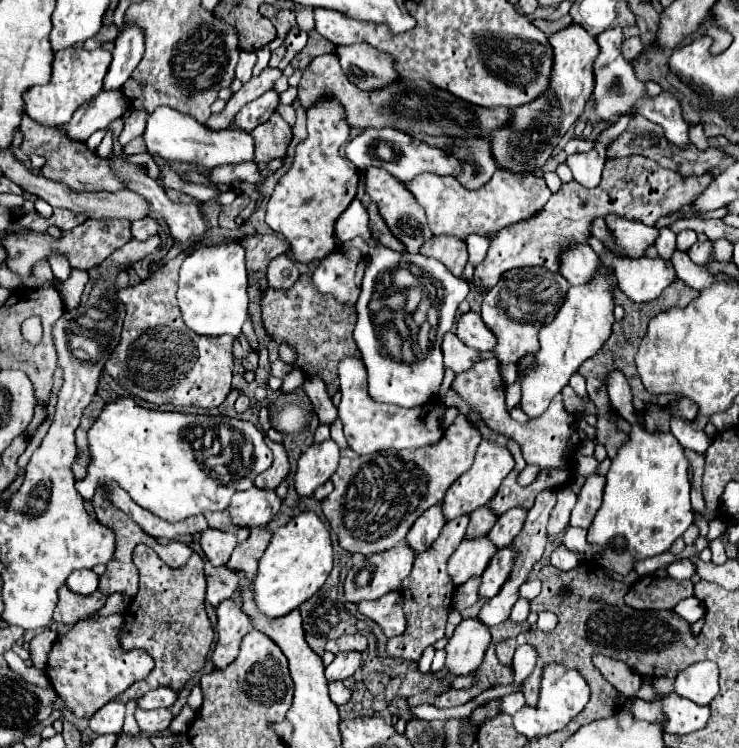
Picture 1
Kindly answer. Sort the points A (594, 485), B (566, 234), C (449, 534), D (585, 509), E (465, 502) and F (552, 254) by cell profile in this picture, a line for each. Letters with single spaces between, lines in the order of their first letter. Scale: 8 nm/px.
A D
B F
C
E

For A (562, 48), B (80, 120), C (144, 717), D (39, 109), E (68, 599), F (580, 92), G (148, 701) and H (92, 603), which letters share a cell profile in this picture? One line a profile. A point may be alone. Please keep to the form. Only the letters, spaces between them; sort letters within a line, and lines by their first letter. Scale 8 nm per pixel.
A F
B
C
D
E H
G

